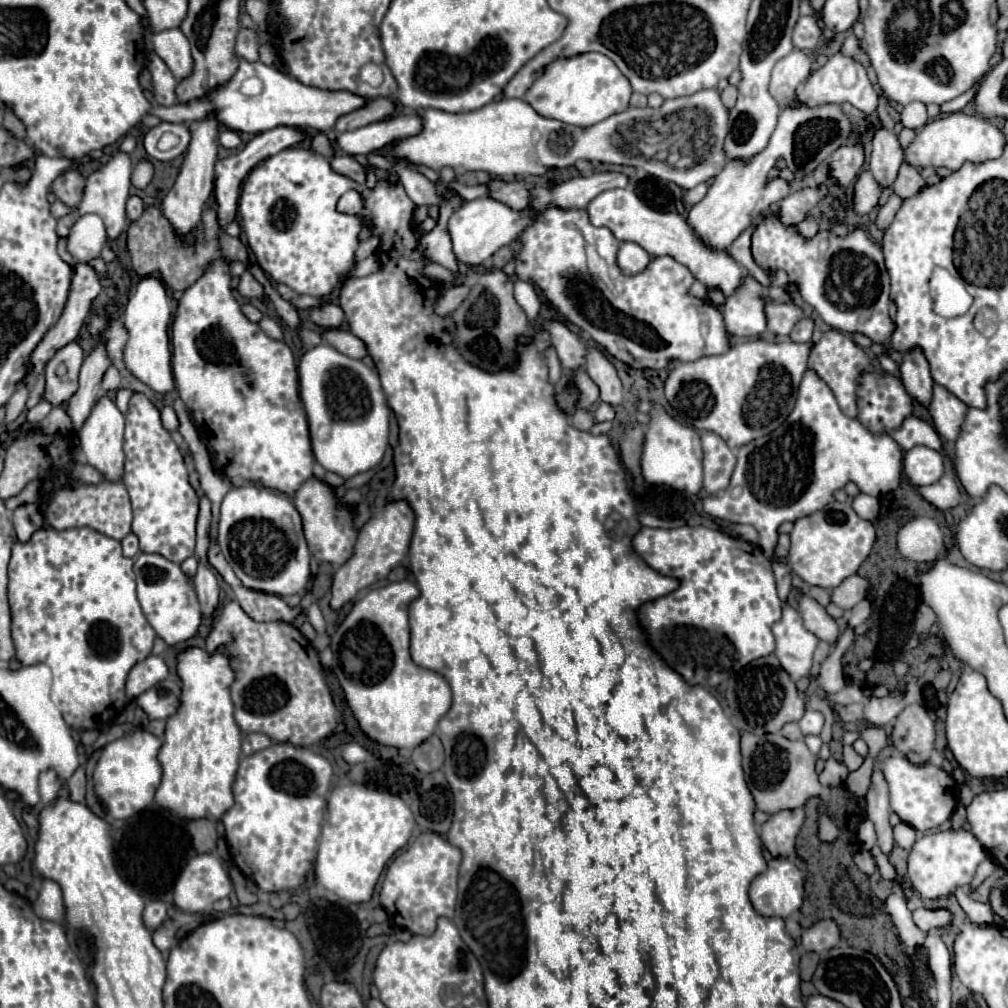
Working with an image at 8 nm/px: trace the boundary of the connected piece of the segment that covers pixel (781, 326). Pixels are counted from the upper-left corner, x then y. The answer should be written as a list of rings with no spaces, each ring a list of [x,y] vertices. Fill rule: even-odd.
[[[766,299],[766,317],[768,317],[768,329],[778,335],[790,335],[794,323],[804,317],[804,313],[794,305],[770,305],[770,299]]]

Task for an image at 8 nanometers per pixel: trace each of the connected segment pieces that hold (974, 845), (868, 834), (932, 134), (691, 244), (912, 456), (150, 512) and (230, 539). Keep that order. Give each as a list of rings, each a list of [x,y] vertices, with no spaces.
[[[964,829],[958,831],[942,831],[936,835],[924,835],[920,837],[908,857],[908,877],[914,885],[914,889],[928,899],[942,899],[954,893],[956,887],[968,885],[974,877],[976,867],[988,857],[982,843]]]
[[[864,819],[858,825],[858,839],[862,843],[862,849],[866,849],[866,851],[870,851],[876,845],[876,831],[874,831],[874,825],[870,819]]]
[[[950,113],[942,115],[930,123],[926,123],[914,137],[914,141],[904,149],[904,161],[912,167],[946,167],[950,171],[956,171],[964,165],[964,161],[970,163],[984,163],[988,159],[996,159],[1002,155],[1006,137],[1004,133],[994,127],[988,119],[980,115],[966,115],[966,113]]]
[[[610,189],[600,193],[586,205],[586,213],[592,225],[608,227],[618,241],[622,243],[634,241],[640,247],[644,247],[652,257],[660,257],[660,255],[674,257],[678,263],[686,265],[690,273],[694,273],[694,277],[700,279],[706,287],[716,287],[724,295],[730,295],[734,293],[734,289],[738,289],[738,285],[742,285],[742,277],[744,277],[742,267],[730,257],[728,251],[718,253],[708,249],[688,227],[684,217],[672,211],[664,213],[648,207],[632,189]]]
[[[916,445],[908,451],[904,451],[904,473],[906,477],[914,483],[914,485],[932,485],[936,483],[946,467],[944,467],[944,457],[940,451],[924,447],[924,445]]]
[[[132,393],[130,397],[124,435],[124,481],[134,513],[132,533],[140,541],[140,551],[162,553],[166,559],[182,563],[194,555],[200,497],[188,481],[184,455],[180,453],[172,435],[162,427],[160,409],[144,393]]]
[[[252,483],[230,489],[220,507],[218,545],[244,587],[280,597],[304,591],[310,575],[310,549],[302,533],[302,517],[288,499]]]

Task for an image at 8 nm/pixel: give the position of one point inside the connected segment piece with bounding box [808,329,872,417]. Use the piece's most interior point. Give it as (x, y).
(836, 358)

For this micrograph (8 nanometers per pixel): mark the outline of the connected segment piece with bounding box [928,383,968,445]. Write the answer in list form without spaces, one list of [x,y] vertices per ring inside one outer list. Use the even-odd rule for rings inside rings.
[[[934,383],[932,399],[930,399],[930,415],[934,421],[934,427],[938,435],[946,443],[954,443],[954,437],[958,437],[958,425],[962,425],[962,417],[966,413],[966,403],[962,403],[954,393],[944,389],[942,385]]]

